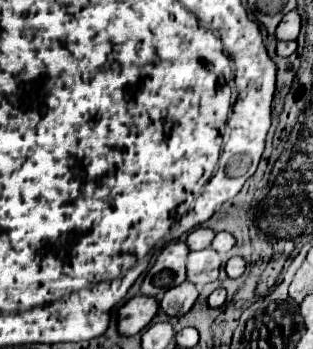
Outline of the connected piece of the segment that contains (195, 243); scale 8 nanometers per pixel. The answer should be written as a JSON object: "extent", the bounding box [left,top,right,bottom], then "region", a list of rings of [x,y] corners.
{"extent":[186,227,214,251],"region":[[[200,227],[200,229],[194,229],[192,233],[188,233],[186,237],[186,243],[190,245],[192,251],[198,251],[198,249],[206,249],[210,245],[210,241],[214,239],[214,231],[208,229],[208,227]]]}

